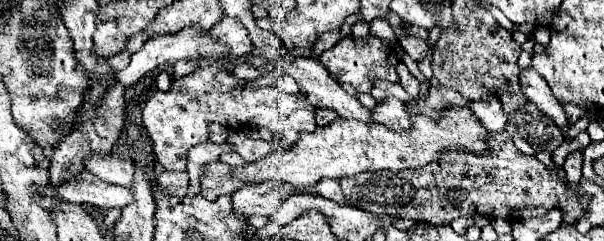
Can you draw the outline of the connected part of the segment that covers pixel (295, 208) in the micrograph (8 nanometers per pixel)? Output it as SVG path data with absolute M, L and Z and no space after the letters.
M309 194L294 195L288 198L270 219L280 225L287 225L305 210L318 210L323 214L324 208L328 208L328 200L321 196L312 196Z

